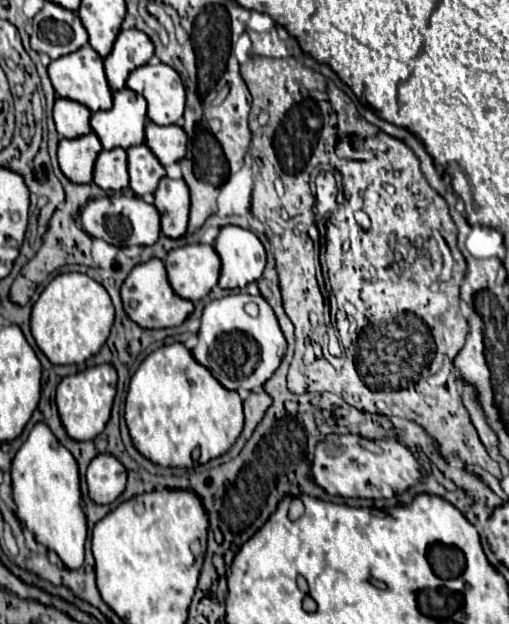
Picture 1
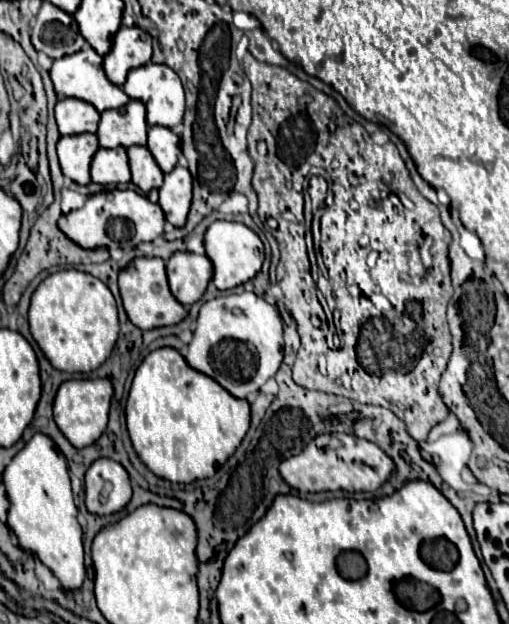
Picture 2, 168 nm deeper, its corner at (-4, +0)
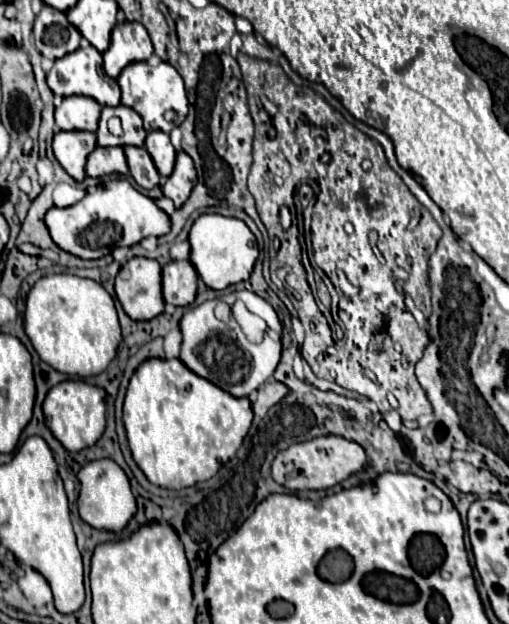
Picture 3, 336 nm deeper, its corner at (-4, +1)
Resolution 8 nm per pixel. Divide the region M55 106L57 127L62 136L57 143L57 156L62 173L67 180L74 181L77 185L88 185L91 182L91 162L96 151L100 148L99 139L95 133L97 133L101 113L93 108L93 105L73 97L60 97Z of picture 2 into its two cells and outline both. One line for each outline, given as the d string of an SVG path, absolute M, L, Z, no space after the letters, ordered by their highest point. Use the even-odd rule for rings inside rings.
M60 97L55 106L55 118L61 136L97 133L101 113L93 105L73 97Z
M93 133L60 137L57 143L57 156L64 177L77 185L88 185L91 182L91 162L99 148L98 136Z

